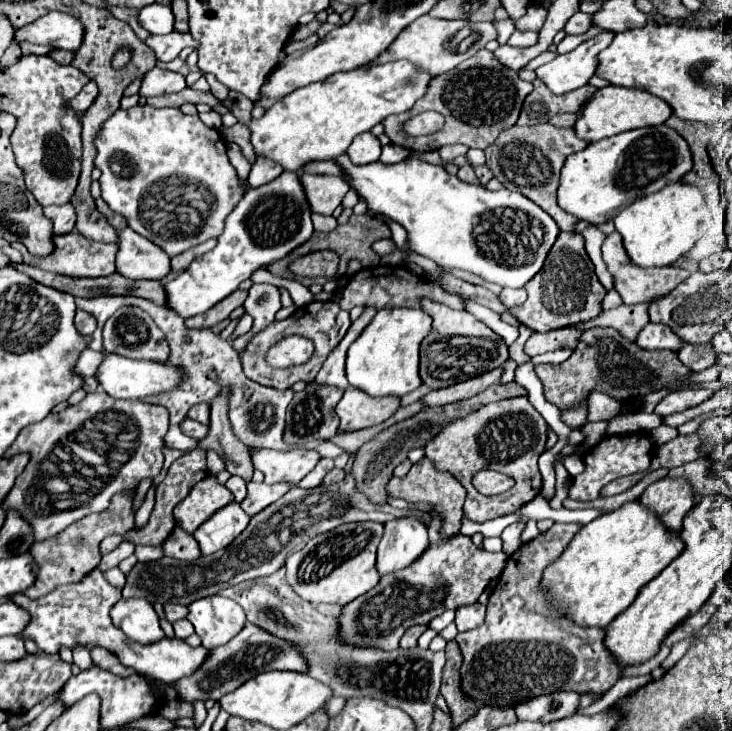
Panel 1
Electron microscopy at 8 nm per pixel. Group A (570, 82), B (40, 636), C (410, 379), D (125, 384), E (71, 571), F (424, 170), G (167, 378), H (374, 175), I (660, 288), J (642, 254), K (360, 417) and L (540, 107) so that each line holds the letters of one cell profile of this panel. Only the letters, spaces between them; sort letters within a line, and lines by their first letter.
A
B
C
D G
E
F H
I
J
K
L

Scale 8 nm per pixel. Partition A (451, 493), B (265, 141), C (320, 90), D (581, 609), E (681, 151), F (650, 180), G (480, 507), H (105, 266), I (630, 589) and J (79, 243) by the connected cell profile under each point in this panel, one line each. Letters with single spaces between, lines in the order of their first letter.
A
B C
D I
E F
G
H J

